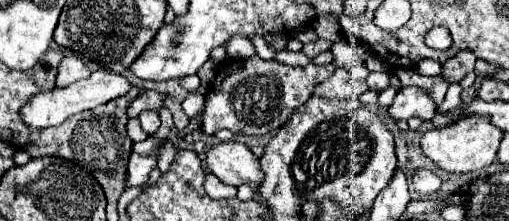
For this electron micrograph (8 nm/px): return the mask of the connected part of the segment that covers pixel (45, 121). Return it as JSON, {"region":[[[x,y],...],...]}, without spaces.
{"region":[[[96,70],[90,74],[90,78],[80,80],[72,86],[66,88],[54,88],[52,92],[40,92],[36,96],[32,96],[32,100],[28,100],[28,104],[24,104],[24,112],[20,112],[20,118],[24,120],[24,124],[28,124],[30,128],[50,128],[50,126],[58,126],[64,120],[68,120],[70,116],[84,112],[84,110],[92,110],[108,100],[114,100],[122,94],[126,94],[130,90],[130,82],[114,72],[108,70]]]}

